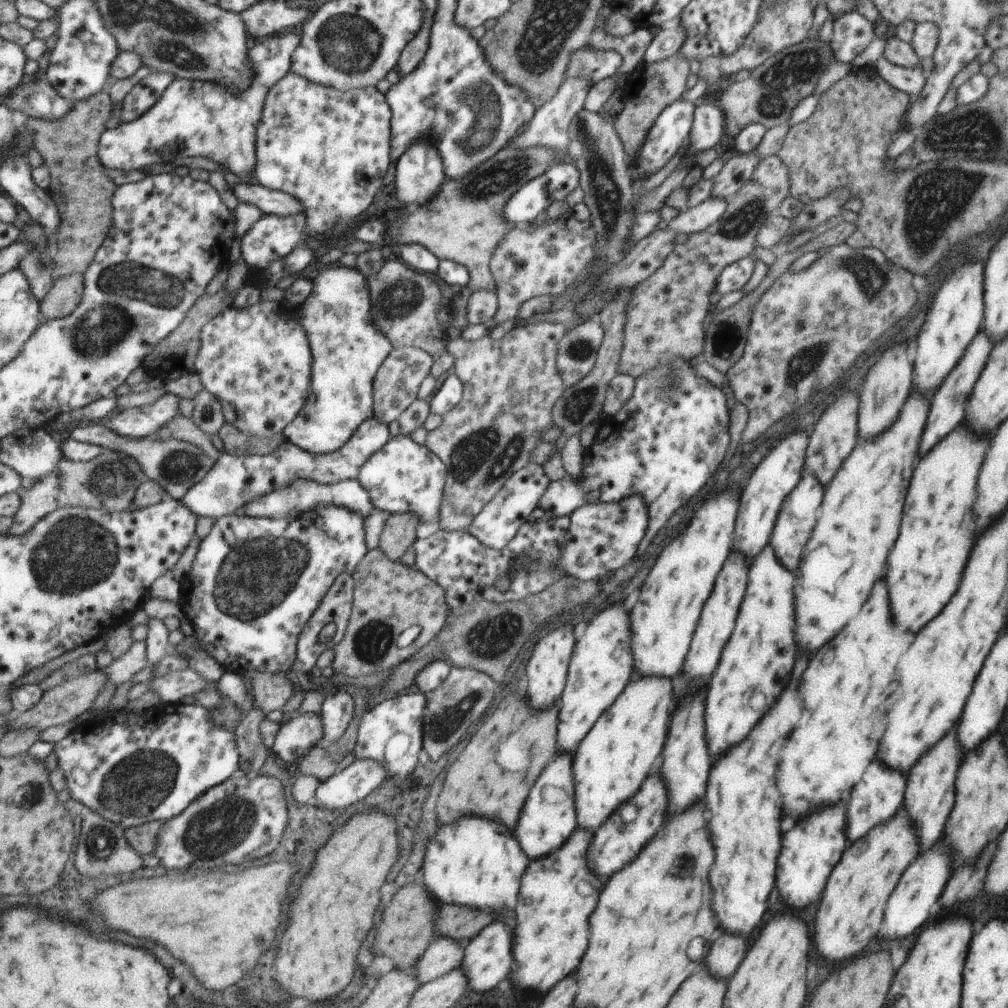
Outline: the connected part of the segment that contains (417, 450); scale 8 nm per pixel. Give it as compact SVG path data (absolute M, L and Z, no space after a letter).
M400 433L363 464L359 481L370 493L376 508L392 514L416 513L421 522L431 518L439 522L447 474L443 461L426 445L416 444Z

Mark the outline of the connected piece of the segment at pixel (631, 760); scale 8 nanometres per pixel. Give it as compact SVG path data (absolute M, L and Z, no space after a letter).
M636 678L632 688L612 704L612 712L592 728L592 736L580 744L576 756L575 800L580 804L580 826L596 830L604 820L628 798L636 794L640 784L654 768L654 760L660 756L670 712L674 708L672 686L668 678Z

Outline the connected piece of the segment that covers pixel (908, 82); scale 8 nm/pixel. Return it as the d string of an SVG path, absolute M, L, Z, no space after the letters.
M880 57L874 64L876 72L889 85L908 92L909 95L916 98L922 87L925 85L924 72L922 67L903 67L891 63L886 57Z

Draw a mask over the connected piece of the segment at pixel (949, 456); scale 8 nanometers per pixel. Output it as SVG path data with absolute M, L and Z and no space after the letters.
M960 424L960 428L952 430L950 436L942 438L928 454L922 456L920 460L920 468L916 468L916 480L912 480L912 492L908 492L908 512L904 512L904 532L900 532L900 540L896 540L896 552L892 552L892 564L888 564L888 592L892 592L892 616L896 616L896 626L900 628L900 632L920 632L920 628L924 628L934 616L938 616L942 612L942 608L950 602L950 598L954 596L954 592L958 590L960 578L962 578L962 570L964 564L968 560L968 554L972 550L974 544L974 514L972 514L972 504L976 500L976 482L978 482L978 472L984 464L984 456L988 452L988 438L984 434L970 434L970 430L966 426Z

